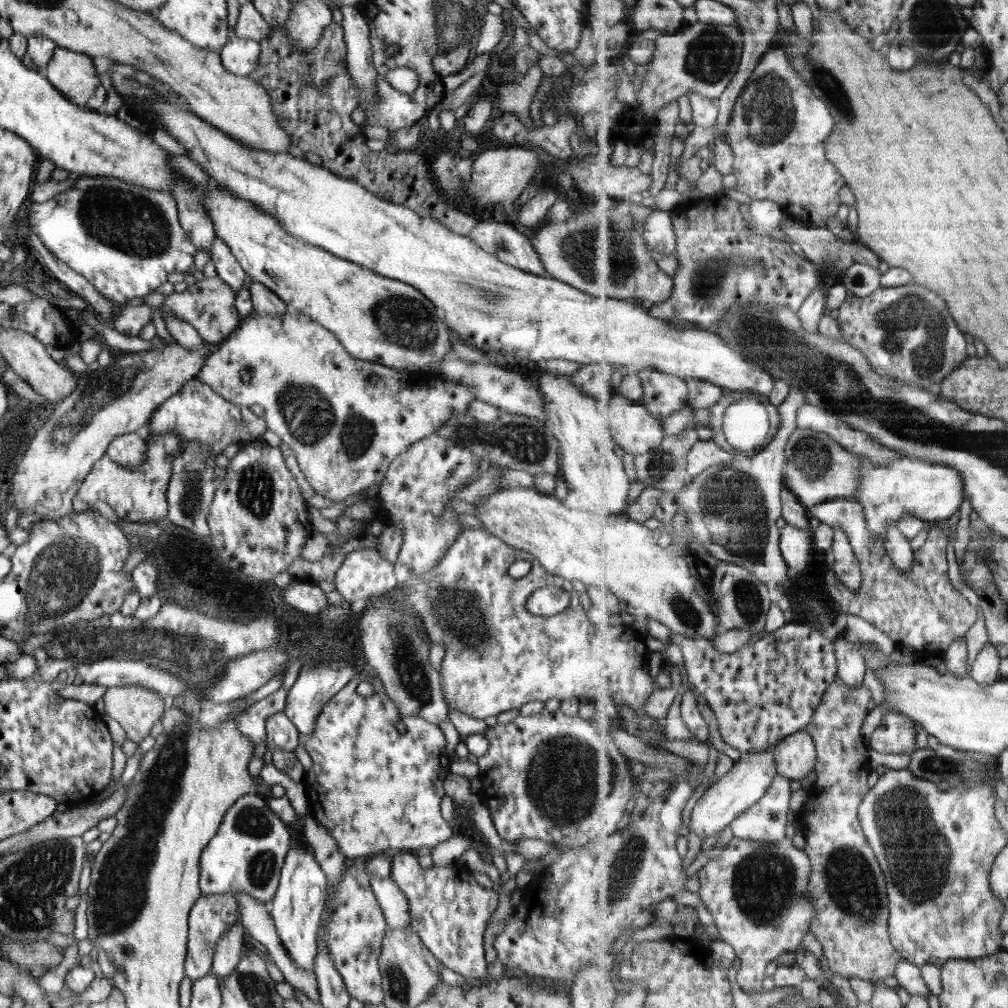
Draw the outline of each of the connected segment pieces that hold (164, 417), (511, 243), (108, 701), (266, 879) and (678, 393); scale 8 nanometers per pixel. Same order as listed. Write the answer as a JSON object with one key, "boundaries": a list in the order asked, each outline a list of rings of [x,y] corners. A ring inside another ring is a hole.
{"boundaries":[[[[196,378],[188,380],[174,396],[156,408],[148,428],[144,428],[142,433],[144,437],[152,439],[154,435],[176,431],[180,439],[196,440],[208,448],[208,454],[218,456],[229,443],[241,445],[260,440],[266,430],[266,421],[254,414],[250,407],[234,404]]],[[[480,221],[467,235],[484,253],[494,254],[503,264],[517,270],[549,277],[544,271],[540,254],[534,251],[531,242],[511,225]]],[[[139,684],[110,687],[102,700],[105,714],[118,721],[127,738],[137,746],[150,735],[154,724],[161,721],[169,703]]],[[[254,791],[241,796],[226,811],[220,830],[200,854],[198,887],[206,894],[242,891],[266,903],[278,888],[281,868],[292,844],[287,825],[272,812],[267,797]]],[[[652,366],[642,368],[639,374],[646,390],[641,402],[662,422],[662,425],[664,418],[678,410],[684,410],[684,406],[691,405],[690,385],[680,374],[662,372]]]]}

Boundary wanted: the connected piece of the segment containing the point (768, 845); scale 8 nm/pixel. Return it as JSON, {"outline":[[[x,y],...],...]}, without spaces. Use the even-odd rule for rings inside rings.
{"outline":[[[735,836],[719,857],[712,857],[699,871],[701,878],[700,897],[712,912],[720,930],[722,939],[732,945],[742,960],[742,969],[734,973],[734,978],[748,992],[763,992],[764,980],[768,977],[768,966],[772,960],[782,954],[794,952],[806,940],[806,934],[812,932],[816,913],[820,913],[816,902],[808,898],[812,886],[815,863],[808,850],[796,848],[793,840],[786,838],[782,842],[750,840]]]}

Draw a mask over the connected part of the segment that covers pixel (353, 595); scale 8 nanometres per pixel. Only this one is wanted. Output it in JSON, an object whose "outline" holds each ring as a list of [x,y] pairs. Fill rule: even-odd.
{"outline":[[[376,548],[354,550],[338,564],[335,589],[357,607],[394,590],[398,584],[394,565],[380,556]]]}

